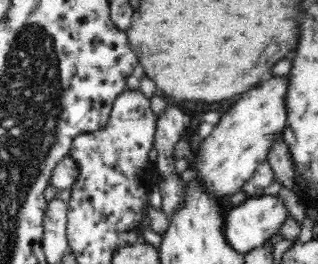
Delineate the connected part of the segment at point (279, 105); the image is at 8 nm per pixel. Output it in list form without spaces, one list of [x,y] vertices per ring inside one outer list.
[[[269,76],[265,82],[259,82],[255,87],[241,94],[241,98],[235,101],[228,111],[214,127],[209,135],[206,135],[201,150],[195,156],[195,171],[205,179],[207,189],[211,189],[219,198],[227,199],[239,192],[240,186],[253,176],[260,164],[267,161],[269,150],[273,142],[283,139],[283,132],[287,128],[287,92],[289,91],[289,76]]]

